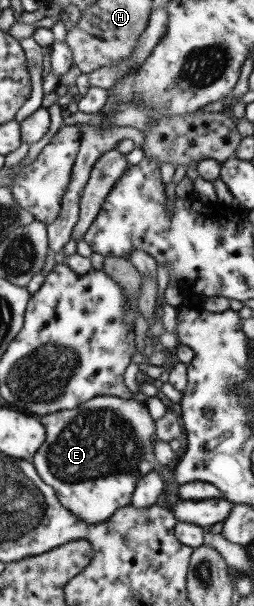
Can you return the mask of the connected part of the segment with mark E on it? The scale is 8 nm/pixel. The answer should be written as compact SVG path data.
M95 396L71 410L40 416L39 422L43 424L44 442L29 461L39 478L53 488L59 504L85 524L103 522L118 508L127 506L135 483L156 466L152 448L155 422L149 416L146 405L134 399Z

